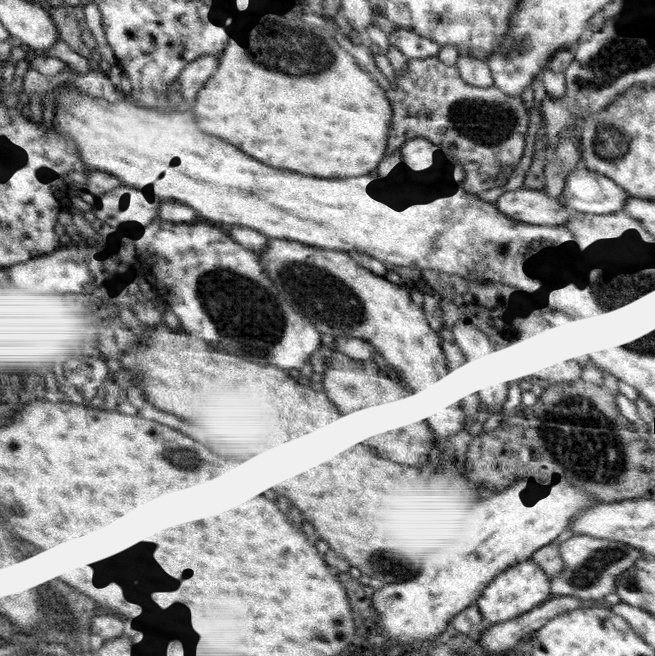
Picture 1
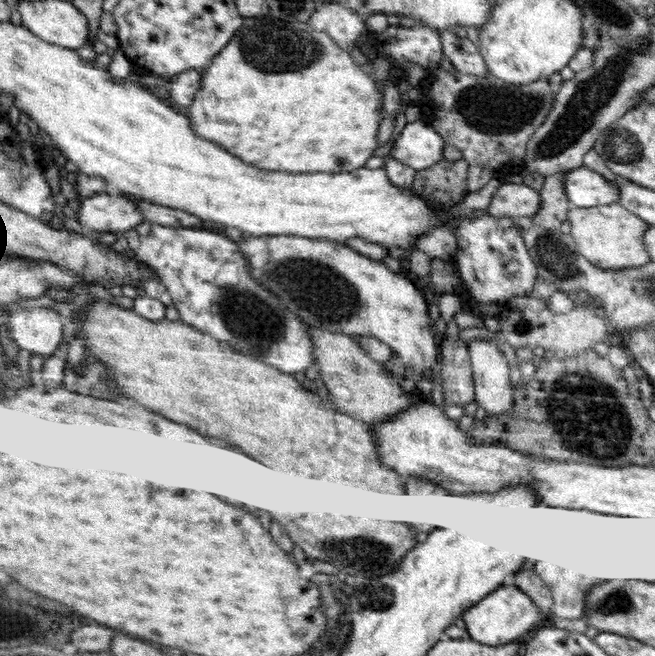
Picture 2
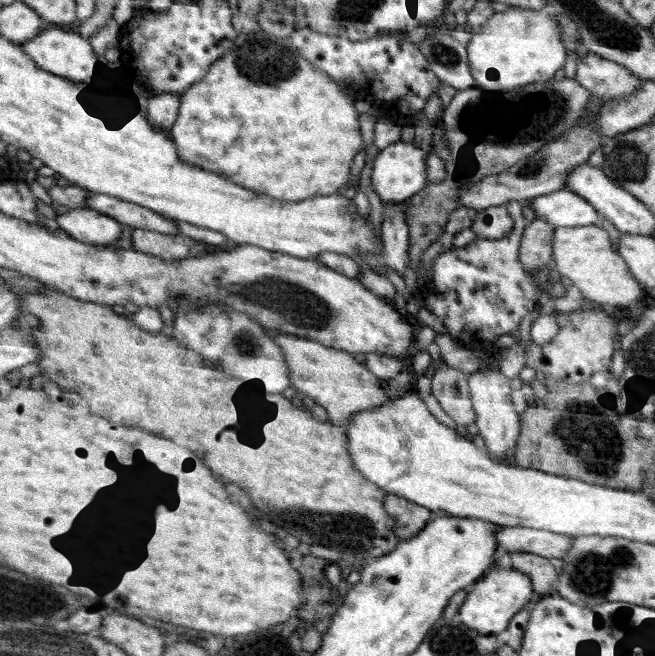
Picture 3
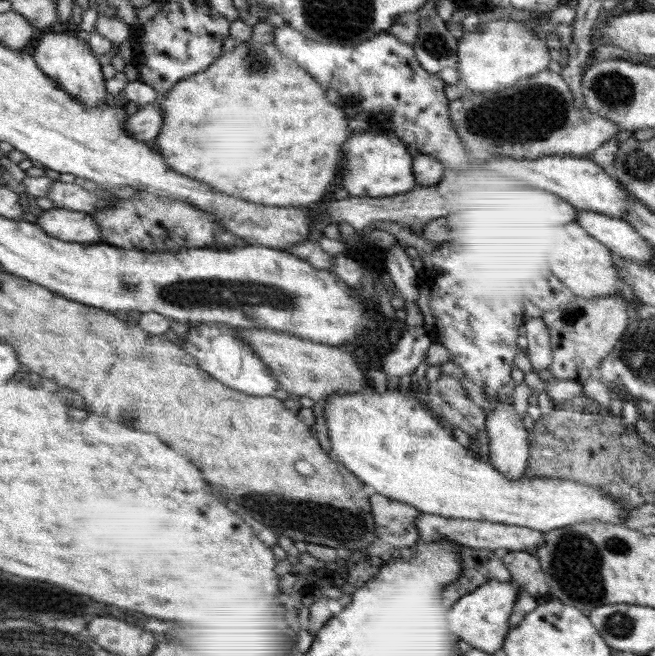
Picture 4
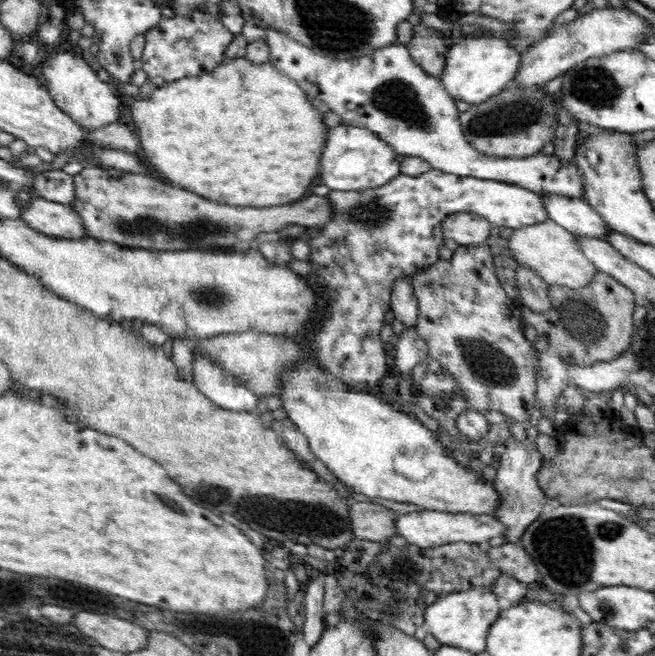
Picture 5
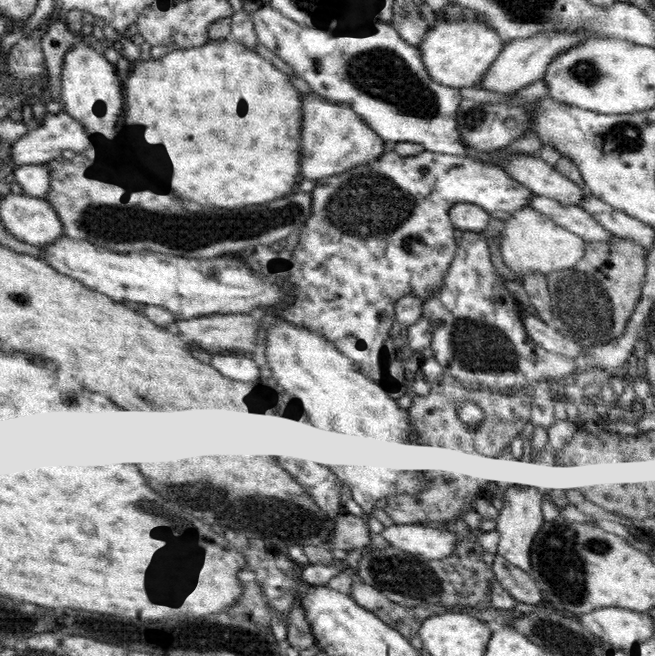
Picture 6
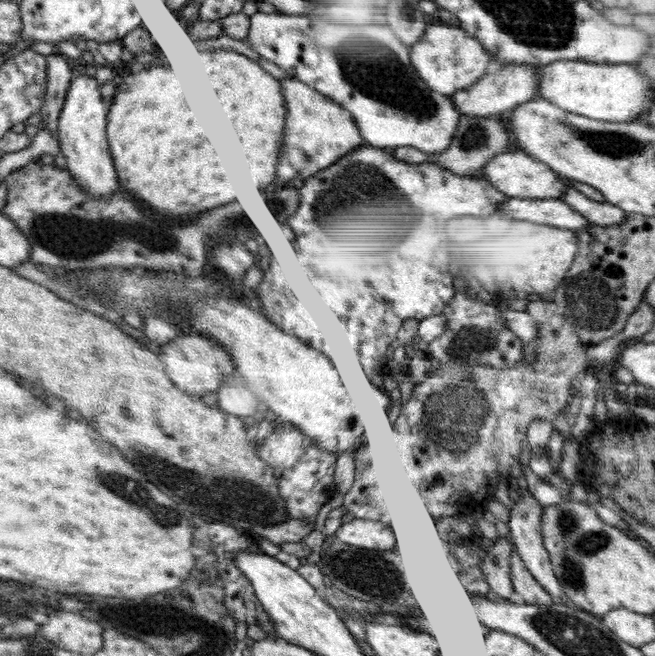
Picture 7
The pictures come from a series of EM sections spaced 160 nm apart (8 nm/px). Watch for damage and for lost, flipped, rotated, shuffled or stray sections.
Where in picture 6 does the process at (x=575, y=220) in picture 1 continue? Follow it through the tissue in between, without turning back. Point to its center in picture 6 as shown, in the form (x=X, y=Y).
(x=530, y=243)

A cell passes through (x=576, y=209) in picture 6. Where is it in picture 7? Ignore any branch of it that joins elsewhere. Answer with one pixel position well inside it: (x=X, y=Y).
(x=547, y=211)

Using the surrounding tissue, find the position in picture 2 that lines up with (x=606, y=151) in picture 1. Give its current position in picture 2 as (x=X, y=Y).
(x=615, y=151)

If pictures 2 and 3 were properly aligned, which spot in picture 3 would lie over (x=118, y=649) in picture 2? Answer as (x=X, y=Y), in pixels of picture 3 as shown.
(x=122, y=628)

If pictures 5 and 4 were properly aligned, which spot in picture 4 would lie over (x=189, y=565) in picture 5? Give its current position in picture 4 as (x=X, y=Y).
(x=184, y=565)

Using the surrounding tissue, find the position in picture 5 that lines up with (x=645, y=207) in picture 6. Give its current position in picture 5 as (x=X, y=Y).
(x=638, y=221)

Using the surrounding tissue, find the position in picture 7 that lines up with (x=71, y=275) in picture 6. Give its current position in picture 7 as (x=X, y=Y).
(x=55, y=290)

